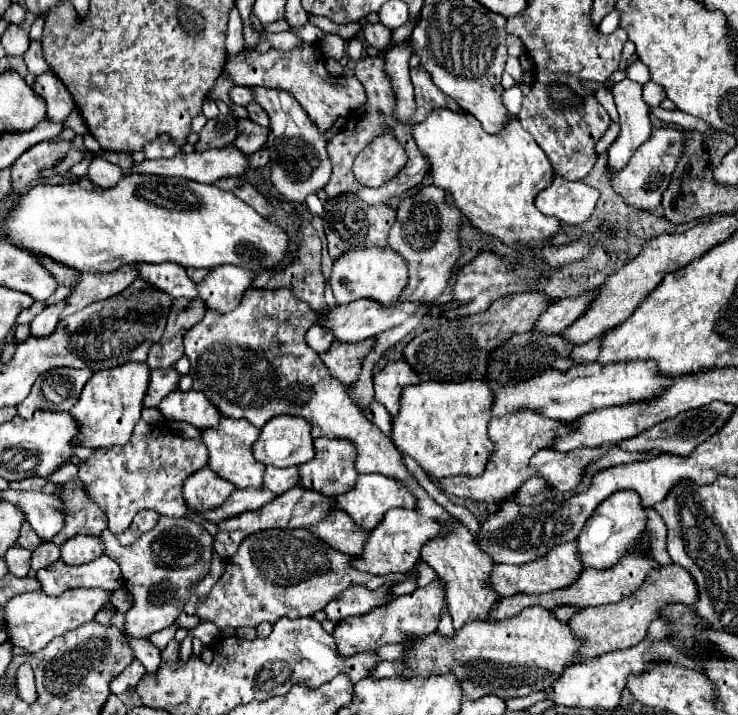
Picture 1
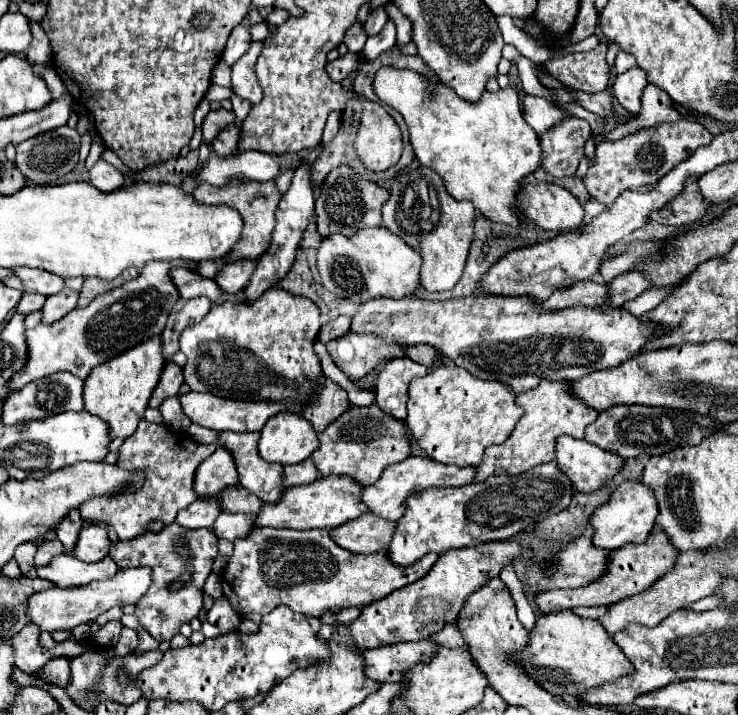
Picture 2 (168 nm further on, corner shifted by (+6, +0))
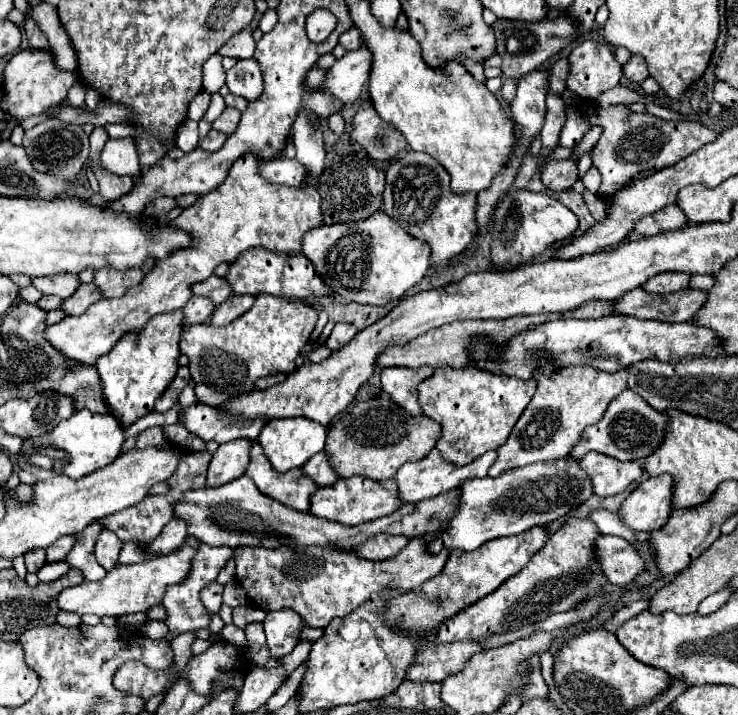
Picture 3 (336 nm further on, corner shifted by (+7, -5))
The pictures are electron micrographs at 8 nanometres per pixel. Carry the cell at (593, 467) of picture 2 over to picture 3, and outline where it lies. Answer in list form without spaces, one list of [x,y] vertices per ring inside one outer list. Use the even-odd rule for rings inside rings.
[[[588,453],[580,459],[582,469],[594,483],[594,493],[600,497],[622,493],[628,485],[638,481],[644,473],[638,461],[618,461],[602,453]]]

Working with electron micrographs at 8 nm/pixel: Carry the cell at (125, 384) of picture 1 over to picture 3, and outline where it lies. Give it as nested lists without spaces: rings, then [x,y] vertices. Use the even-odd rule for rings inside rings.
[[[182,309],[162,313],[152,317],[144,329],[128,331],[100,361],[96,361],[96,369],[102,379],[104,397],[108,401],[110,413],[116,415],[122,427],[132,425],[146,413],[154,409],[156,399],[164,393],[164,389],[172,383],[172,377],[178,373],[180,359],[180,337],[184,329],[184,313]]]

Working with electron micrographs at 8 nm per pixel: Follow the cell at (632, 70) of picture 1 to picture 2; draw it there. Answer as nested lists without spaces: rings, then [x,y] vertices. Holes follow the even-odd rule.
[[[619,52],[619,54],[617,54],[617,58],[615,58],[615,72],[617,72],[617,74],[627,72],[627,70],[631,70],[631,68],[635,68],[635,66],[637,66],[637,64],[635,64],[633,56],[629,56],[627,52]]]

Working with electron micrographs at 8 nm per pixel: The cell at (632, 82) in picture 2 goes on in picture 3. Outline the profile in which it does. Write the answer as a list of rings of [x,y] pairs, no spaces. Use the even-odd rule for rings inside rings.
[[[632,55],[632,57],[628,59],[628,63],[622,67],[622,73],[624,73],[624,77],[626,77],[628,83],[640,85],[640,83],[648,77],[646,61],[644,61],[640,55]]]

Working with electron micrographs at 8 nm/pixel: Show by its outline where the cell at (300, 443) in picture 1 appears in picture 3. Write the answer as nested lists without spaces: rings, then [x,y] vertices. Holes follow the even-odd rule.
[[[304,417],[270,419],[258,437],[258,443],[262,445],[264,453],[268,455],[272,467],[280,473],[302,467],[312,455],[316,455],[318,451],[324,449],[324,441],[326,441],[326,427],[316,421],[308,421]]]

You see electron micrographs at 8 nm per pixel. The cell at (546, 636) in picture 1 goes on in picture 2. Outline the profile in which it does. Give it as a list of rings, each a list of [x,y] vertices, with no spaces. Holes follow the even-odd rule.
[[[569,610],[541,614],[529,632],[527,646],[521,652],[513,652],[511,656],[529,678],[557,696],[579,696],[585,688],[601,686],[617,680],[617,676],[633,672],[633,666],[597,620],[579,618]]]

